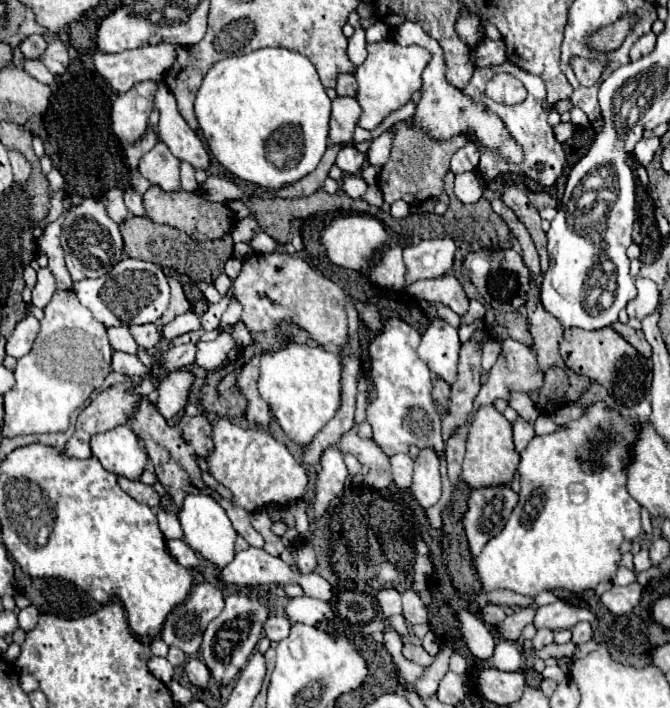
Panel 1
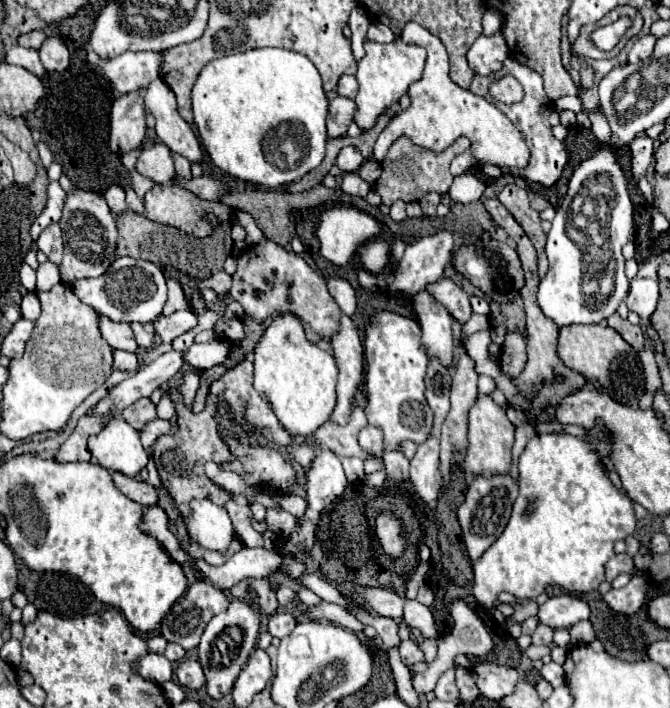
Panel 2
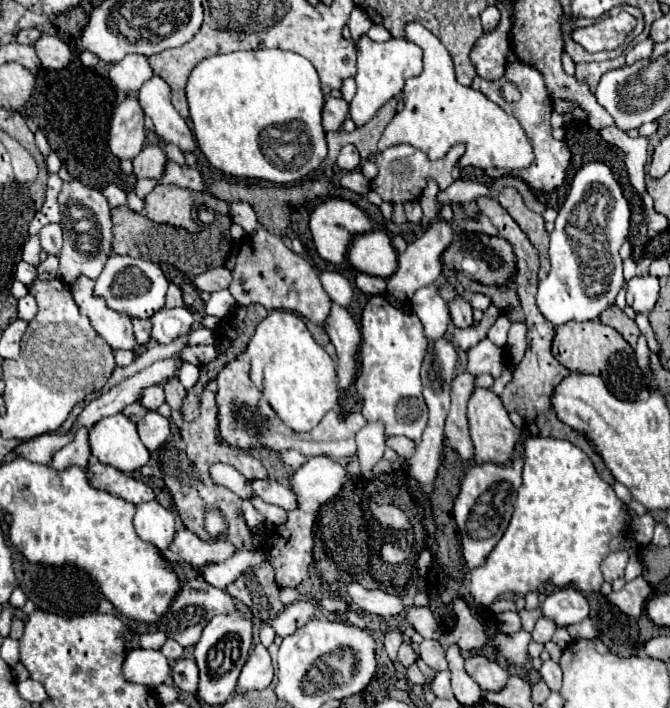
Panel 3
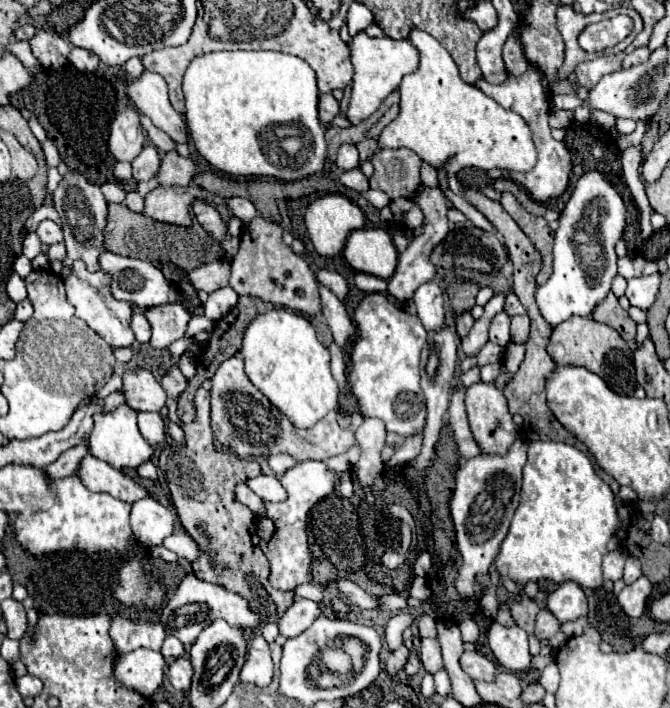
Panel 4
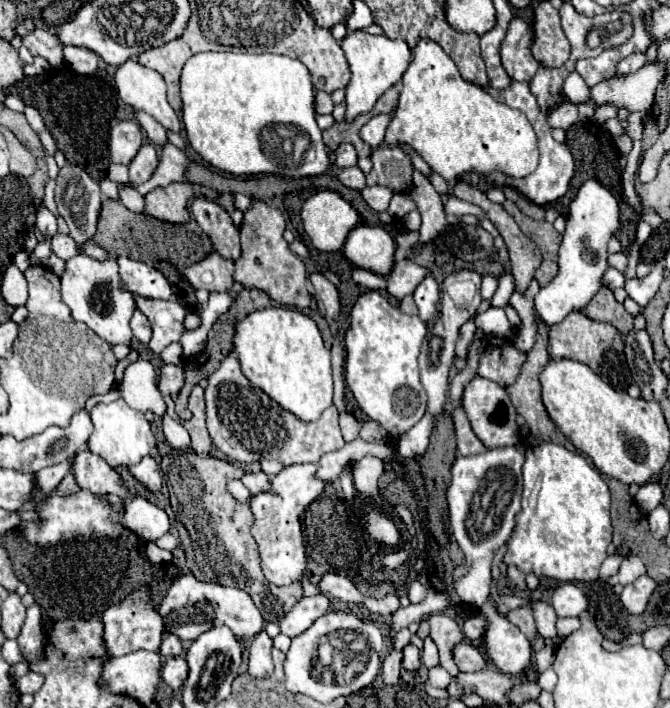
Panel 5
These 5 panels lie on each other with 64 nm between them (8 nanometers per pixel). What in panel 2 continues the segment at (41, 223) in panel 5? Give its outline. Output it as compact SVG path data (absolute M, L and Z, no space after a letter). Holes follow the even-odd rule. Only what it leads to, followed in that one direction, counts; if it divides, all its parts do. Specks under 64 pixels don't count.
M50 224L40 234L36 244L38 244L38 250L44 252L52 264L60 266L60 260L62 260L62 232L60 232L58 224Z

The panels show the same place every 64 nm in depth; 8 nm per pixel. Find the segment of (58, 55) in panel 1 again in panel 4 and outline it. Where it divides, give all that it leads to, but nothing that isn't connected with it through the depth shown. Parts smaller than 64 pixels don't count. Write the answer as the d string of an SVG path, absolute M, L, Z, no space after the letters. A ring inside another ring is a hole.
M40 30L32 40L30 40L34 56L40 60L44 68L62 68L68 62L68 54L72 50L72 44L62 38L56 32L44 32Z

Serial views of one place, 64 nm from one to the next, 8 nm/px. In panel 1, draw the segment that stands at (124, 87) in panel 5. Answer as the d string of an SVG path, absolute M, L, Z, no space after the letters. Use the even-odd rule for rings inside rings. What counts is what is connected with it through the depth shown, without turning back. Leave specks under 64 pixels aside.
M160 82L156 90L154 108L160 110L158 136L170 148L170 152L178 160L192 164L196 170L208 170L210 154L204 148L202 140L196 136L196 132L186 124L186 120L176 110L176 100L164 82Z

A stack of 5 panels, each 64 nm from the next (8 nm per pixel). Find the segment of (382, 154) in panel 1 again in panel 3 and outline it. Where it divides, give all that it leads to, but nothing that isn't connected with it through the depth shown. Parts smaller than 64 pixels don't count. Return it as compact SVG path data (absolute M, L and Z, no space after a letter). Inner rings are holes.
M410 22L404 38L424 50L424 70L420 76L406 80L402 92L404 108L384 128L378 150L382 152L384 148L396 144L412 144L426 152L430 160L438 160L444 158L454 144L464 142L466 152L458 162L460 166L474 166L482 170L492 166L506 170L528 168L534 160L534 152L520 122L488 100L482 92L458 84L446 46L420 22Z

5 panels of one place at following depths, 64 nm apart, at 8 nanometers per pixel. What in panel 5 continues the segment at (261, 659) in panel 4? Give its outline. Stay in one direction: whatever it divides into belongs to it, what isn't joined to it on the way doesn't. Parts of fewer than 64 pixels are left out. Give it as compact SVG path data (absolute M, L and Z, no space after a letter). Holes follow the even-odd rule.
M264 630L252 638L248 648L248 666L246 666L248 674L258 678L266 678L272 674L274 664L272 664L270 648L272 648L272 638Z

